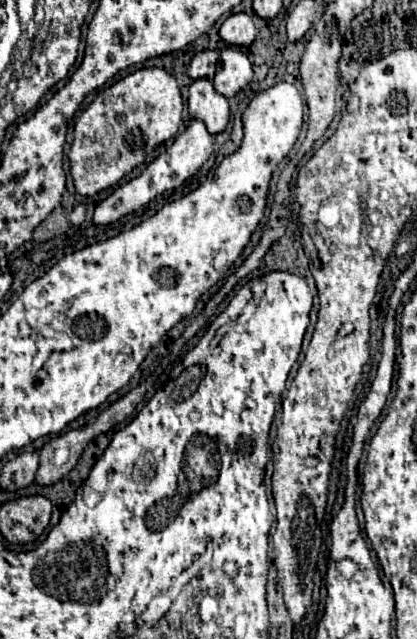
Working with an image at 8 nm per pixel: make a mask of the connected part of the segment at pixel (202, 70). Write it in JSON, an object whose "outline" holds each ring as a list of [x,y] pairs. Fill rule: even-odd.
{"outline":[[[204,50],[198,52],[190,64],[188,64],[188,74],[190,78],[212,78],[214,70],[216,70],[216,60],[218,60],[220,52],[218,50]]]}

